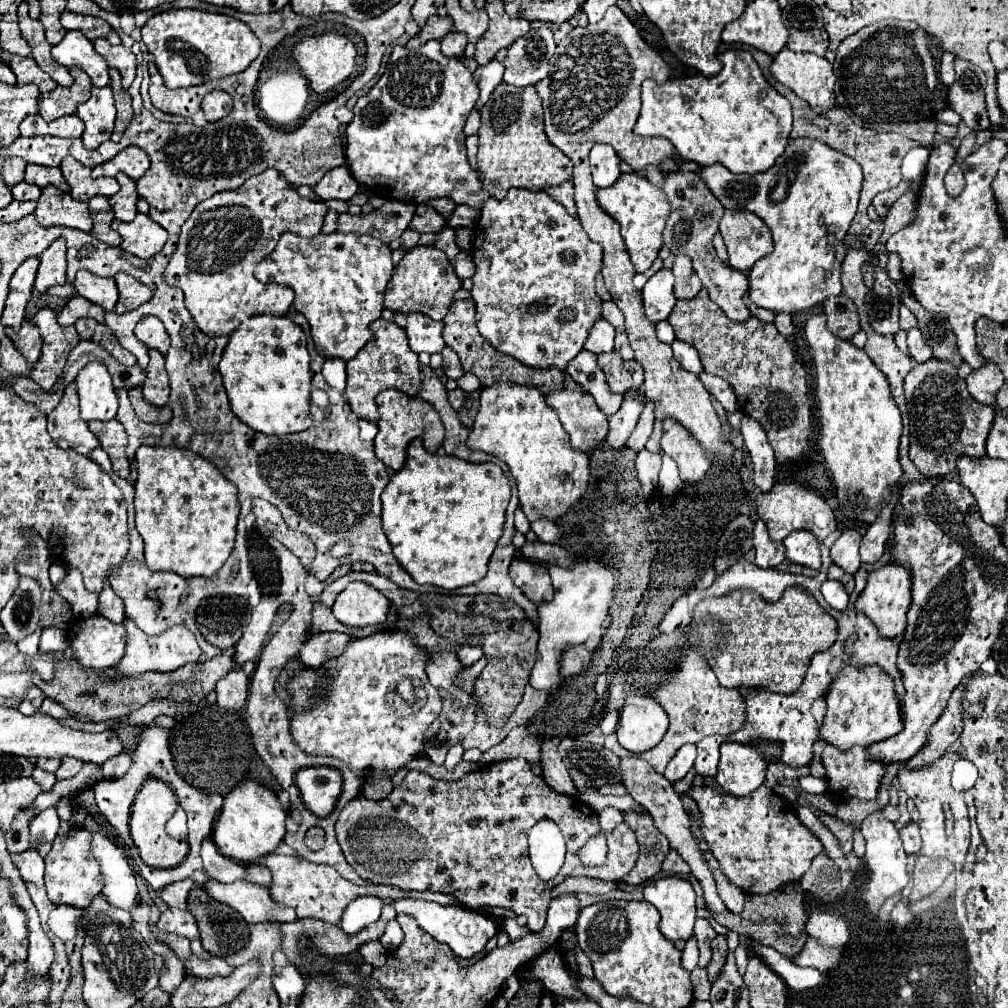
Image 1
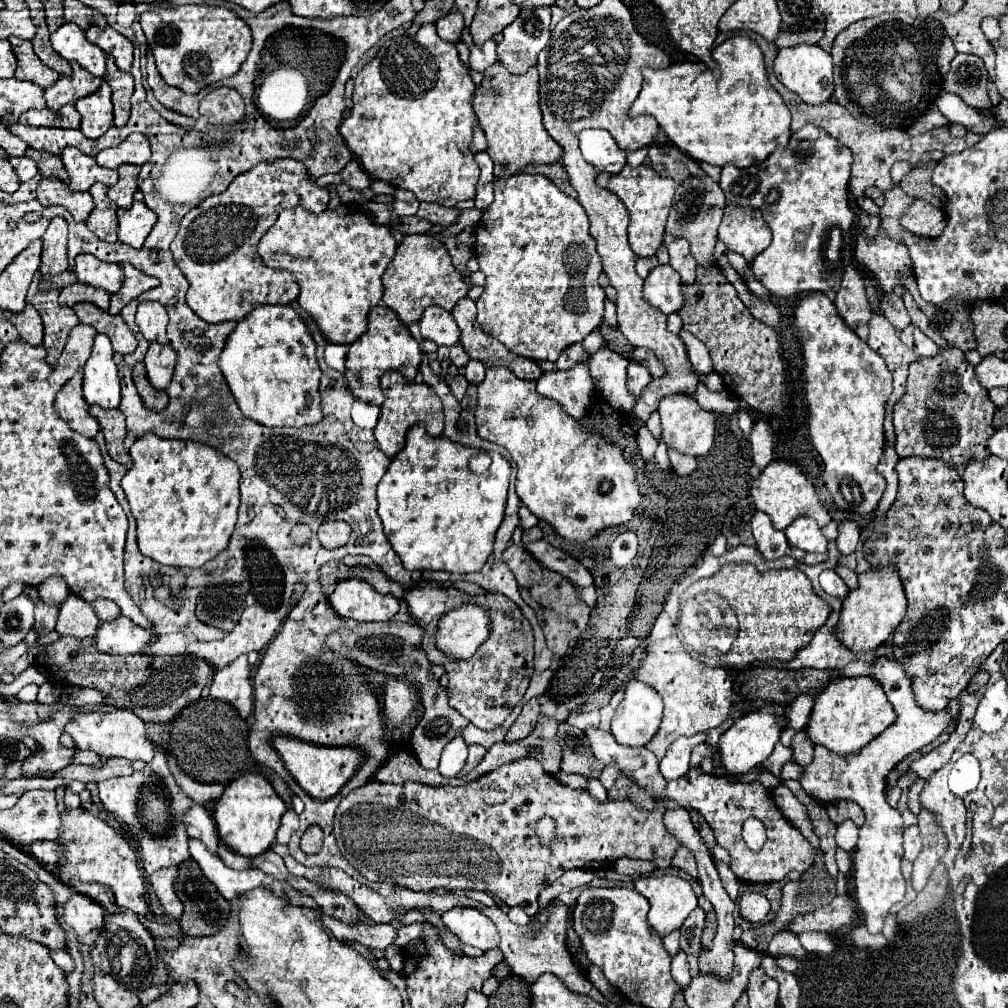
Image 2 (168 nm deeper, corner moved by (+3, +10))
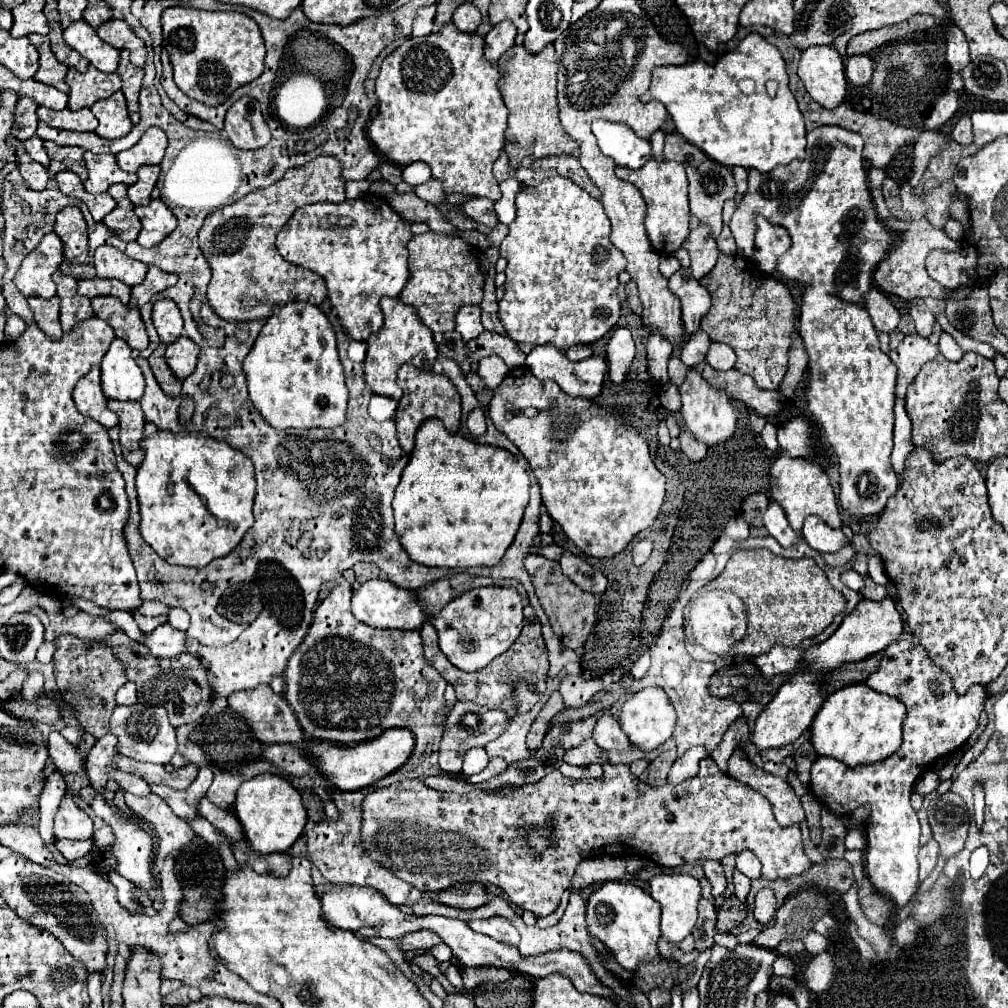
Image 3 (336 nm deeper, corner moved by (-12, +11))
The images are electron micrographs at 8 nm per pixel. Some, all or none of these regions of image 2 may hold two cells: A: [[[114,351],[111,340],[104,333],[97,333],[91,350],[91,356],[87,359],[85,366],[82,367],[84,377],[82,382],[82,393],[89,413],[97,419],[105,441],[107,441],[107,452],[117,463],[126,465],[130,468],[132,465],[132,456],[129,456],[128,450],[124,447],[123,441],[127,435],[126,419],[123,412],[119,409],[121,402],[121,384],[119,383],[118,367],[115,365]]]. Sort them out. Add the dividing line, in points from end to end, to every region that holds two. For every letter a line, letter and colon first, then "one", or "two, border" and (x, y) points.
A: two, border (89, 406), (91, 404), (98, 404), (103, 408), (118, 408)

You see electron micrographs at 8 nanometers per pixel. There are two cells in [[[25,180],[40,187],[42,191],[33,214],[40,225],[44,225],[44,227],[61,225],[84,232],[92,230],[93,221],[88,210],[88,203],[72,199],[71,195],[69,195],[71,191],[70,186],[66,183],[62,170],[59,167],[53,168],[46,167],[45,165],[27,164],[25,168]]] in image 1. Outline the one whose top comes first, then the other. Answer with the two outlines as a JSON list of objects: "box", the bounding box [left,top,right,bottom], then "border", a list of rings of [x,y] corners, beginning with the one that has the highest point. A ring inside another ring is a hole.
[{"box":[25,164,71,194],"border":[[[27,164],[25,168],[25,180],[40,187],[40,189],[53,186],[68,194],[71,191],[59,167],[53,168],[46,167],[45,165]]]},{"box":[33,186,93,232],"border":[[[53,186],[45,187],[41,191],[33,214],[40,225],[61,225],[84,232],[92,230],[93,221],[87,202],[76,201],[68,193]]]}]

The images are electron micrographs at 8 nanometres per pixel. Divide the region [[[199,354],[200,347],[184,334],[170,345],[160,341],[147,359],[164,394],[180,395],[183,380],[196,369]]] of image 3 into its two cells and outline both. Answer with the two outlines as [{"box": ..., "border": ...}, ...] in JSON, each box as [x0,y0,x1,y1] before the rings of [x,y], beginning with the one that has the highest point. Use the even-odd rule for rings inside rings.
[{"box":[165,334,200,380],"border":[[[183,334],[176,342],[167,345],[165,360],[174,376],[180,380],[185,380],[196,369],[199,354],[200,347],[193,339]]]},{"box":[147,341,183,398],"border":[[[160,341],[160,344],[158,344],[147,359],[150,367],[152,367],[154,377],[158,381],[157,383],[160,384],[160,388],[164,391],[164,394],[174,398],[180,395],[183,380],[176,378],[174,373],[172,373],[172,369],[168,367],[165,360],[166,347],[167,345],[164,345]]]}]

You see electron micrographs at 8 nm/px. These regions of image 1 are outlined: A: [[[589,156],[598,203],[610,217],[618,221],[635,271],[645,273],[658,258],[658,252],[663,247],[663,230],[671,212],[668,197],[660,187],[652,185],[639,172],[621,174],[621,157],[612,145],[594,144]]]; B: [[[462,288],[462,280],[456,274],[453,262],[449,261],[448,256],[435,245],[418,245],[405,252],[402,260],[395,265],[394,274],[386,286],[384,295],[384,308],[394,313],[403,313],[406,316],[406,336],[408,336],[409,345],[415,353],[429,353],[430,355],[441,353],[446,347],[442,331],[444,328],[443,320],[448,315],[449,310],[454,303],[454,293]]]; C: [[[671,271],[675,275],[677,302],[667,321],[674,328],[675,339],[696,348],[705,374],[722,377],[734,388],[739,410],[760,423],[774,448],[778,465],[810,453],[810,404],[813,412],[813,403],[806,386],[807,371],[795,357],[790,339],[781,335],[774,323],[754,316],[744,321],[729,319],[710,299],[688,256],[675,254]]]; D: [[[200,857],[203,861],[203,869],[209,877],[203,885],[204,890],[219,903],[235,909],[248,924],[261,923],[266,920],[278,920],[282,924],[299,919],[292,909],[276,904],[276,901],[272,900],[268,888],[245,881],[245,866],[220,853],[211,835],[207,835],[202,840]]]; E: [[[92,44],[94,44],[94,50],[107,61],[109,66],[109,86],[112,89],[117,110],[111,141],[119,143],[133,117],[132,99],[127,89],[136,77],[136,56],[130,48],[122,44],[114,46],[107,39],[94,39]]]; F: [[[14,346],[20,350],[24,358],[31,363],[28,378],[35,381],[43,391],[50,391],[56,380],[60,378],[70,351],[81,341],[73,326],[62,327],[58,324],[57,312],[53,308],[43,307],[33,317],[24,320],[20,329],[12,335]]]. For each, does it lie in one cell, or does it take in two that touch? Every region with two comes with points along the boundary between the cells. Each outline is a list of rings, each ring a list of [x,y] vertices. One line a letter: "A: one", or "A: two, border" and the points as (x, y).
A: two, border (621, 174), (611, 185), (597, 189)
B: two, border (405, 315), (418, 312), (434, 319), (442, 320)
C: two, border (702, 287), (692, 298), (677, 299)
D: two, border (209, 878), (227, 883), (233, 879), (244, 880)
E: two, border (109, 67), (113, 66), (117, 70), (121, 86), (126, 90)
F: two, border (33, 319), (41, 334), (42, 345), (39, 357), (32, 365)

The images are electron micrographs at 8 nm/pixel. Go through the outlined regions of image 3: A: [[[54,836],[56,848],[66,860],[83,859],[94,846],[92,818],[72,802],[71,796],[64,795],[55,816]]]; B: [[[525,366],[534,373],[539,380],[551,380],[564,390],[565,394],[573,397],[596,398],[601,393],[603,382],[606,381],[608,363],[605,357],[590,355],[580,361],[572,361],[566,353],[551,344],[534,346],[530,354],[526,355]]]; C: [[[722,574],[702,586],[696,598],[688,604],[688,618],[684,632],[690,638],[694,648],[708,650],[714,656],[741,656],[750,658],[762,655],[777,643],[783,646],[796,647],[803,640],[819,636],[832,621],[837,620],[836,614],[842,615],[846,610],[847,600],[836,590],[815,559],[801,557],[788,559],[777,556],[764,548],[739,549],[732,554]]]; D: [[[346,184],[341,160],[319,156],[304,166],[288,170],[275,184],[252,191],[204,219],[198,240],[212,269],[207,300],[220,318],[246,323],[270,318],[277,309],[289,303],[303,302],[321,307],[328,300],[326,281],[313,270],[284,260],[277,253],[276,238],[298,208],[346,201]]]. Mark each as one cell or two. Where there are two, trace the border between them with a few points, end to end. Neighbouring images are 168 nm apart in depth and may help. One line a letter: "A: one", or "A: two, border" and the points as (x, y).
A: two, border (56, 839), (74, 839), (91, 839)
B: one
C: one
D: one

